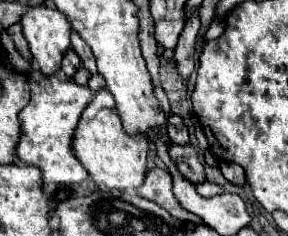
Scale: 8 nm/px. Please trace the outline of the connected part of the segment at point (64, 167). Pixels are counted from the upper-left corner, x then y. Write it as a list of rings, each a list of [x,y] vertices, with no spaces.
[[[31,70],[27,74],[27,80],[31,84],[31,102],[19,114],[23,122],[21,140],[17,144],[19,160],[43,170],[45,184],[83,182],[89,176],[89,172],[73,152],[73,136],[81,112],[93,98],[93,90],[89,86],[75,84],[71,78],[59,78],[57,74],[47,78],[37,70]]]

